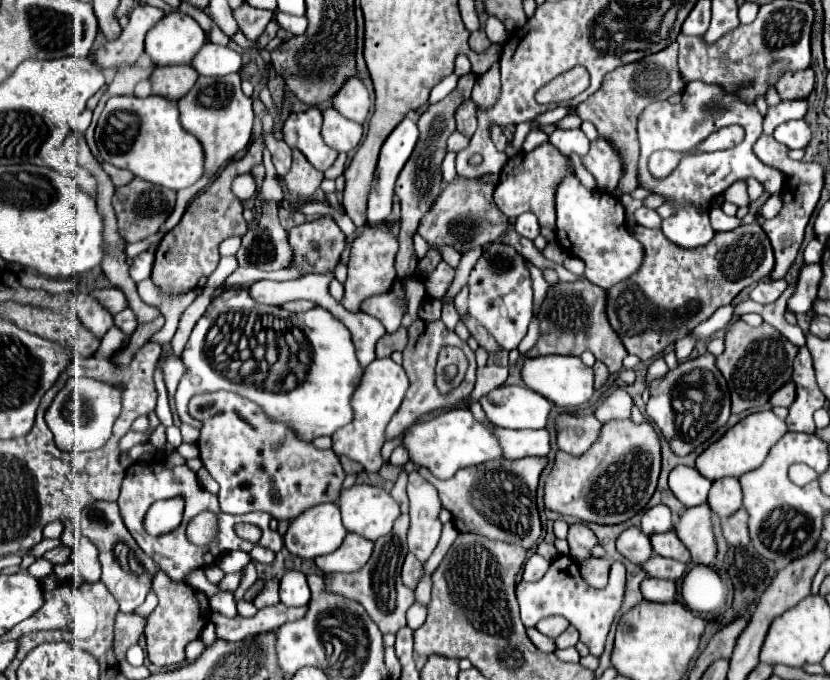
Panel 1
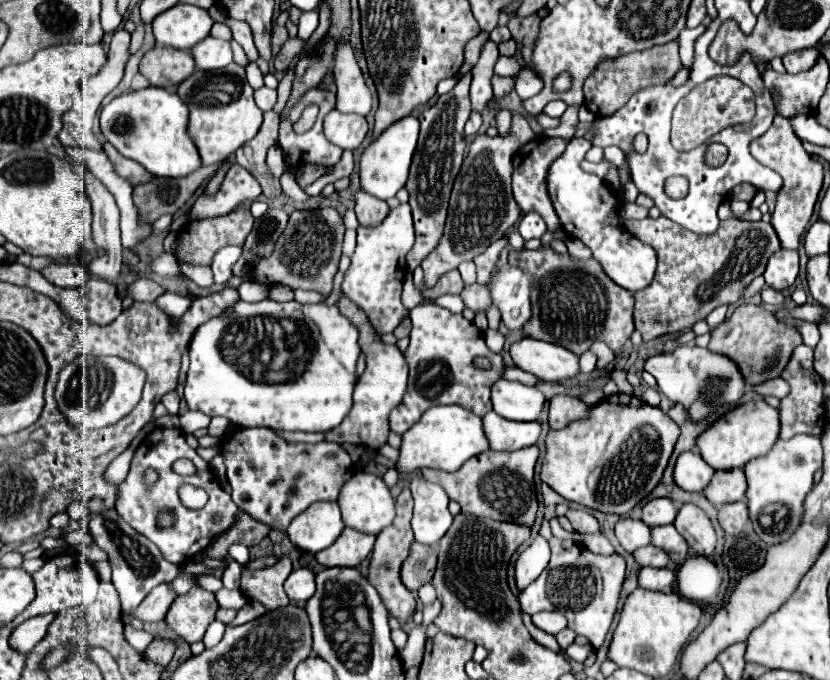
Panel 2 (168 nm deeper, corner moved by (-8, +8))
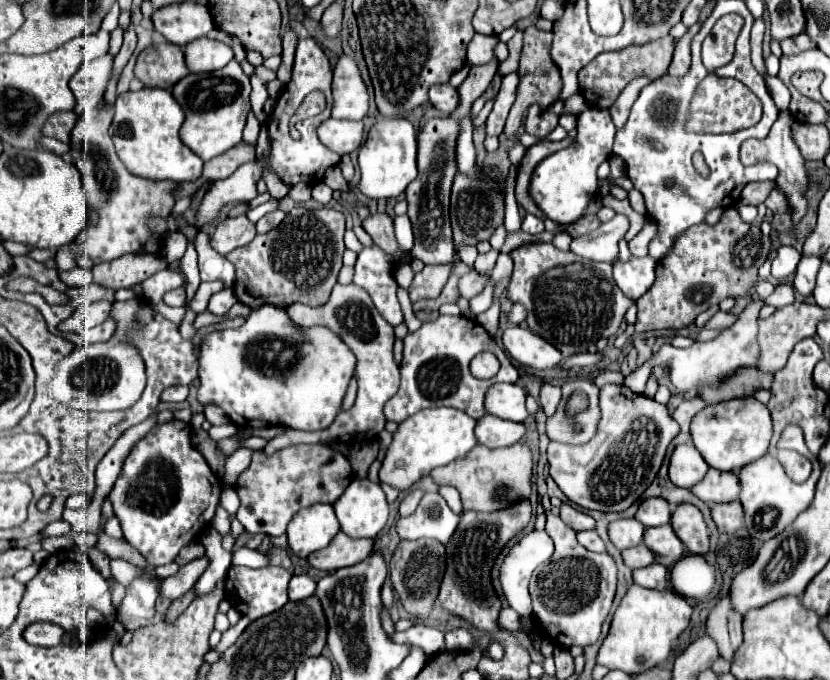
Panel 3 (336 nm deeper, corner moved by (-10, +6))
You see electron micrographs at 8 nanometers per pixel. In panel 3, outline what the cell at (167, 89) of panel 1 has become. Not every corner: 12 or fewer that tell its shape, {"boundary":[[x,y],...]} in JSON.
{"boundary":[[170,42],[138,54],[144,86],[172,90],[188,74],[184,52]]}

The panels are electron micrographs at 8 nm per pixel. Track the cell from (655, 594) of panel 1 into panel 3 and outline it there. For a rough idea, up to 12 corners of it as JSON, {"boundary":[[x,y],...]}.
{"boundary":[[658,562],[632,572],[644,588],[664,588],[668,568]]}

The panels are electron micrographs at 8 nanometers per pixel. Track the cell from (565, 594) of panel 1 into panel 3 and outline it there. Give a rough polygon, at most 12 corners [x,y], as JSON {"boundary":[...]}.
{"boundary":[[550,510],[554,554],[530,578],[532,614],[560,646],[600,636],[616,562]]}

